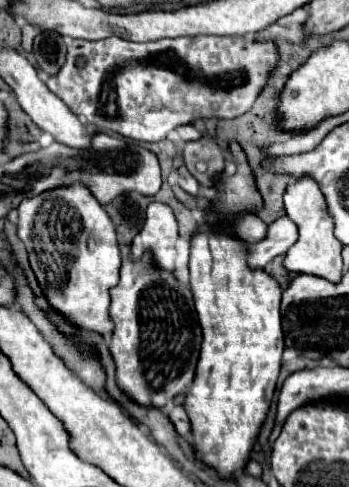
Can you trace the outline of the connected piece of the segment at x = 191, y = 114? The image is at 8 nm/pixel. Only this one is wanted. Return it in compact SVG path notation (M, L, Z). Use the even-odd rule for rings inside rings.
M110 36L104 40L96 40L96 42L88 42L88 40L70 40L68 44L68 54L66 54L66 64L62 66L62 70L58 72L58 76L52 76L46 84L48 88L82 120L94 124L98 130L102 132L116 132L120 136L132 138L132 140L142 140L142 142L160 142L168 136L170 130L184 126L184 124L194 124L200 118L236 118L242 116L244 112L250 110L250 106L254 104L254 100L258 98L258 94L264 90L264 86L270 80L272 70L278 66L278 44L274 40L246 40L244 36L194 36L194 38L162 38L156 42L130 42L118 36Z

